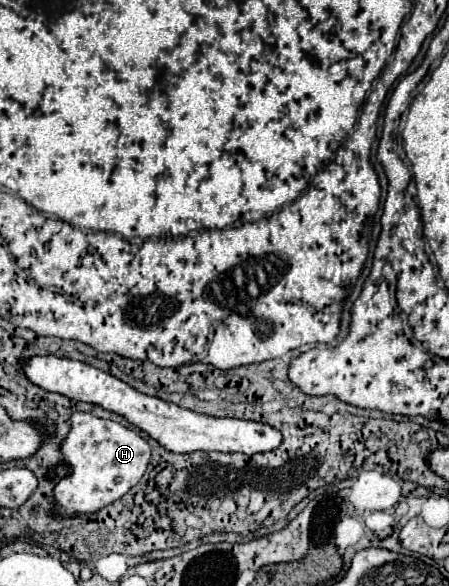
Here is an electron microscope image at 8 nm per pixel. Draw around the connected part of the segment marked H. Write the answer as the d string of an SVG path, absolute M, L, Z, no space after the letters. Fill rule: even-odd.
M73 413L71 433L63 443L63 457L71 467L71 473L55 485L53 503L55 515L67 519L97 513L99 509L121 499L141 481L151 449L135 429L127 429L111 419L99 419L91 413Z

